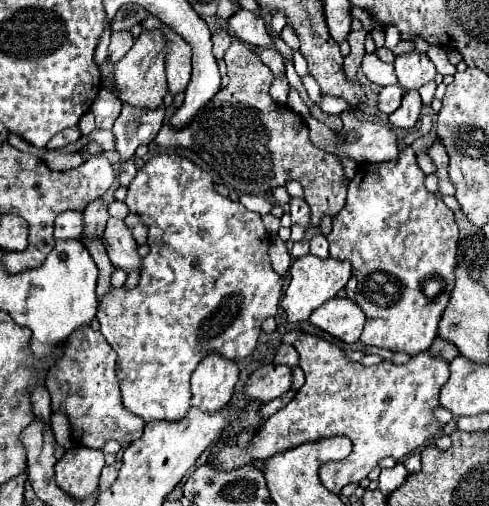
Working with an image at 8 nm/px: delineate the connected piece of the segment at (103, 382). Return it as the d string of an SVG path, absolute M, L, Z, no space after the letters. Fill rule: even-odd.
M82 326L74 334L70 334L70 338L64 344L62 358L48 370L46 388L52 396L52 408L66 410L70 418L70 426L72 426L72 438L80 442L82 446L102 448L108 440L116 440L122 446L126 446L142 436L146 422L140 416L128 412L120 400L120 388L118 388L118 378L116 378L116 352L106 342L106 338L100 332L92 330L90 326Z

